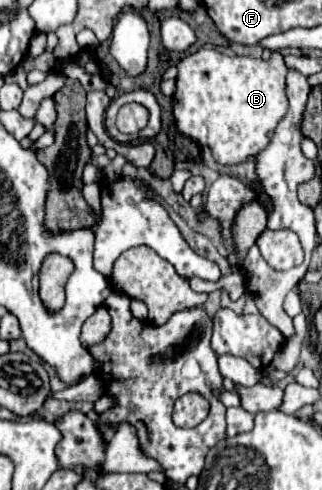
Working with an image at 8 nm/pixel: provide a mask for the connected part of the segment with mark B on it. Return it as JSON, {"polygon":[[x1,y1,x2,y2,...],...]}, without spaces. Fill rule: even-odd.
{"polygon":[[201,47,177,63,177,91,173,95,173,115,177,129,207,145,213,159,221,165,239,165,255,159,265,145,281,117,285,117,289,101,285,97,287,67,281,53,271,59,229,57,215,49]]}

